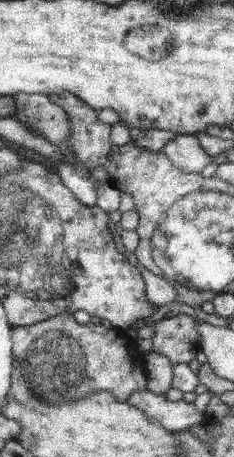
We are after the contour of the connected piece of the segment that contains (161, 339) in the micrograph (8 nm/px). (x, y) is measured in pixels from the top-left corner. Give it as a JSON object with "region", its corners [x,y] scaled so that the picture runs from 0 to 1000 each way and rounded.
{"region":[[[748,683],[739,687],[684,689],[662,698],[662,735],[650,742],[654,768],[709,779],[739,796],[808,796],[838,783],[855,766],[855,731],[838,722],[838,694],[791,685]]]}

